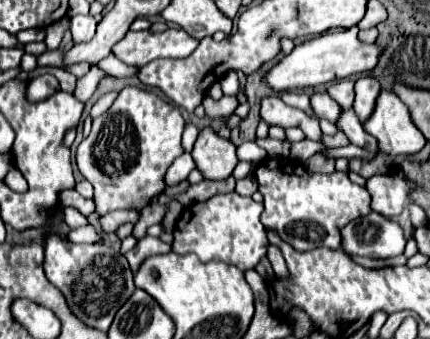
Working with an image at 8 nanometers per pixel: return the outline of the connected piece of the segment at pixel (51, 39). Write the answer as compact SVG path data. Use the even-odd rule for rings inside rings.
M69 17L53 23L53 25L46 28L45 43L47 43L47 49L57 49L63 41L63 35L65 35L65 29L69 29Z

